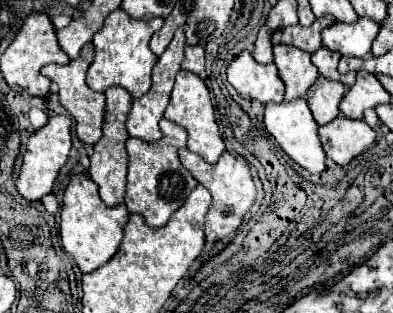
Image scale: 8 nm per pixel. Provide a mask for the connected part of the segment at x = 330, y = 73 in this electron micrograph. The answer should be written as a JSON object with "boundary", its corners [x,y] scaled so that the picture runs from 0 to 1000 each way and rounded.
{"boundary":[[[817,153],[807,160],[802,173],[791,173],[791,192],[796,204],[807,211],[812,236],[832,256],[852,256],[852,262],[873,262],[883,281],[903,268],[903,230],[883,230],[883,236],[868,236],[858,224],[858,204],[868,192],[868,179],[858,166],[842,166],[832,153]]]}

